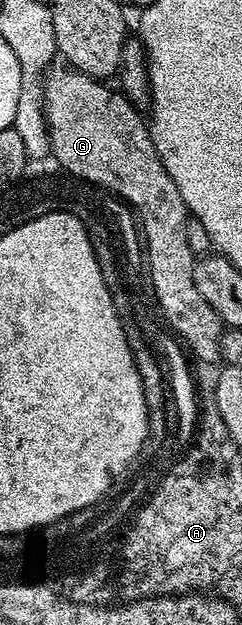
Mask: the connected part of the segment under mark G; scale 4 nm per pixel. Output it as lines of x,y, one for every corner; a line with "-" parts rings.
69,66
58,67
51,67
42,82
47,130
54,135
50,143
53,159
58,159
64,171
90,184
99,184
99,189
117,194
133,209
144,241
148,284
161,319
182,333
185,343
194,346
203,365
217,365
222,359
220,338
224,325
216,310
196,290
196,282
192,282
196,258
188,250
186,200
180,198
176,182
172,182
156,154
143,113
141,116
141,111
121,91
113,92
109,83
75,72

